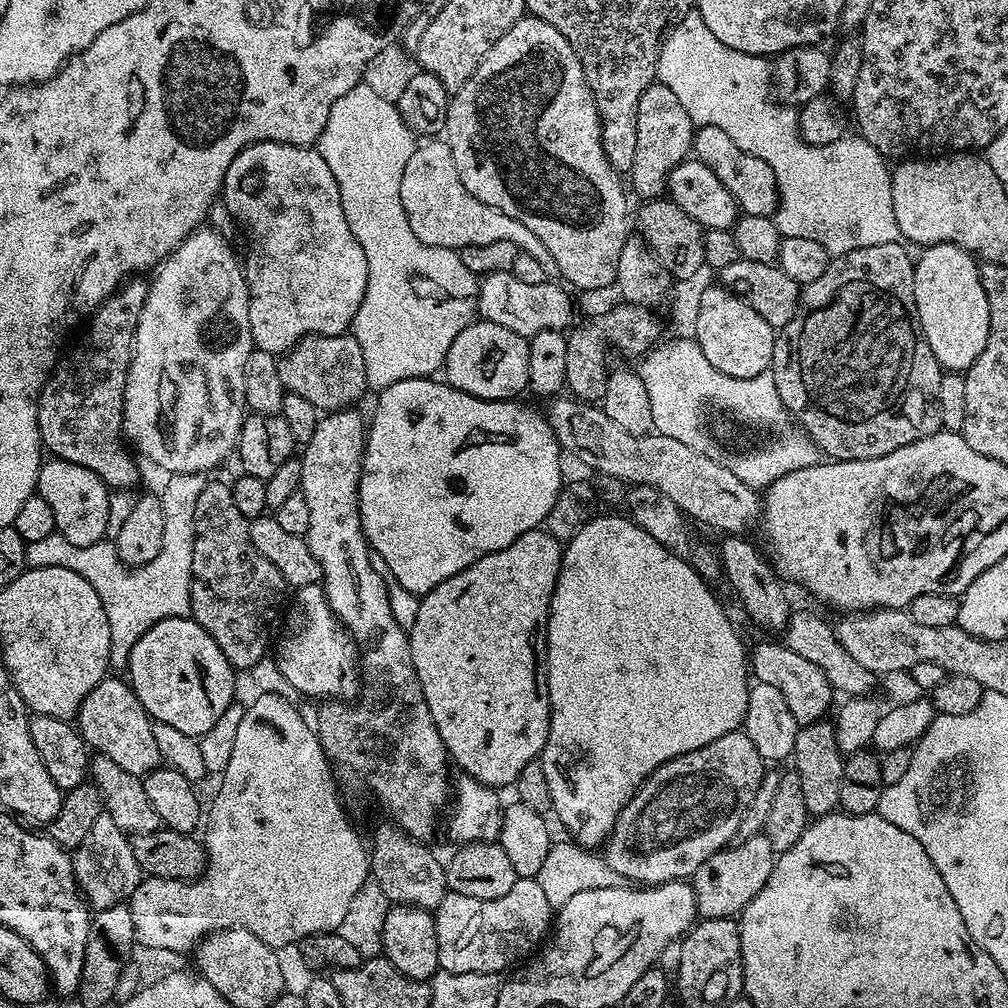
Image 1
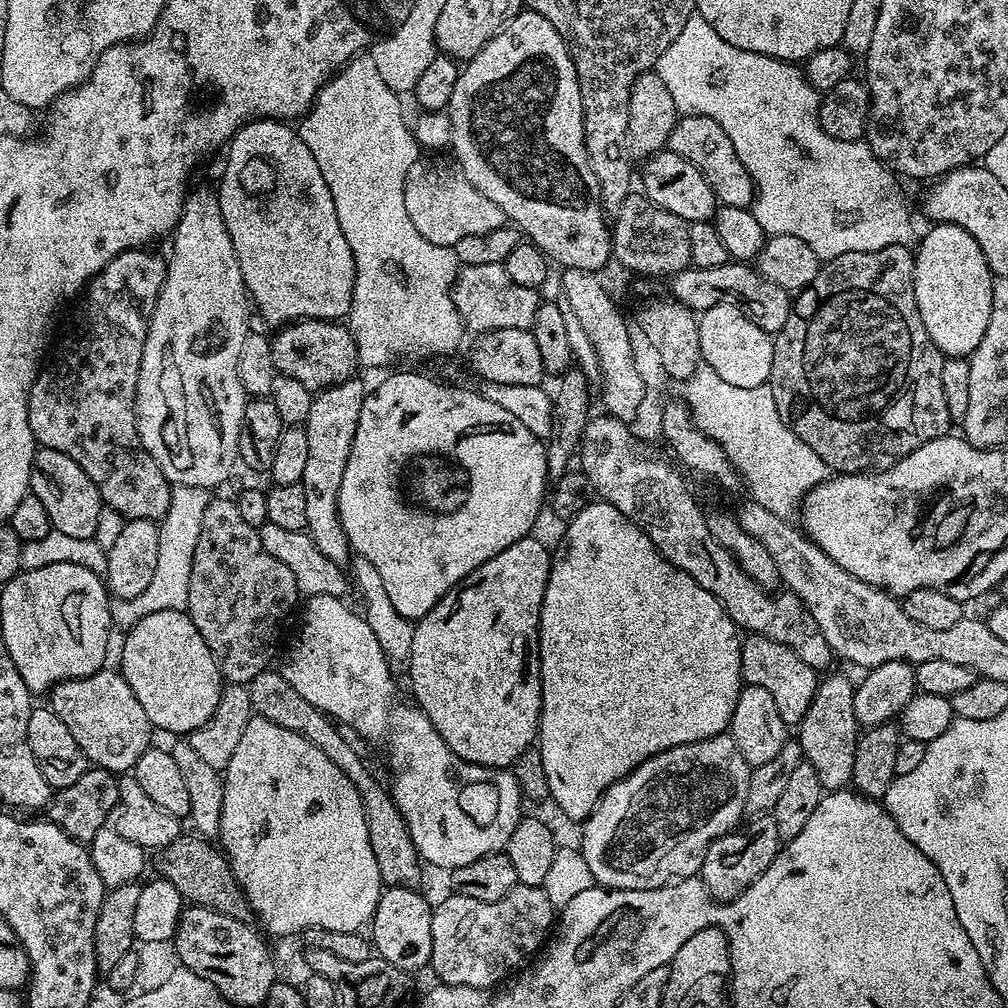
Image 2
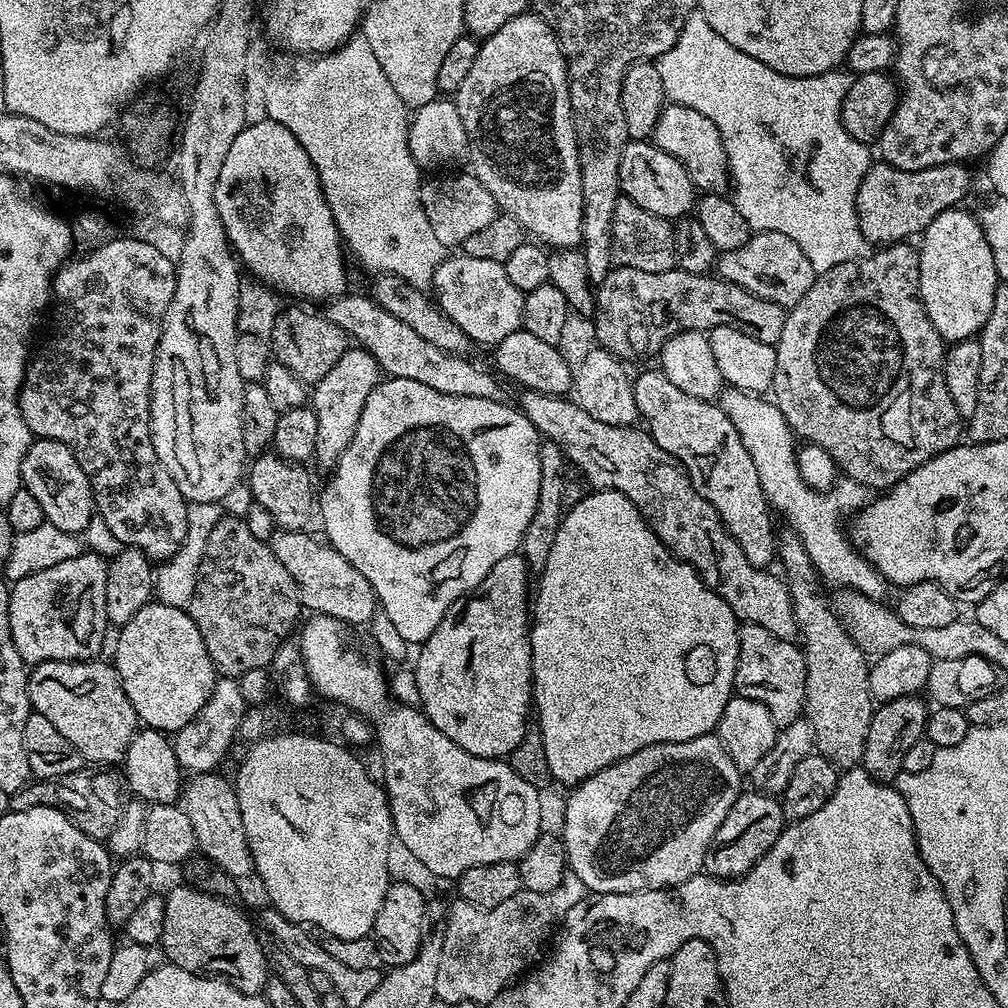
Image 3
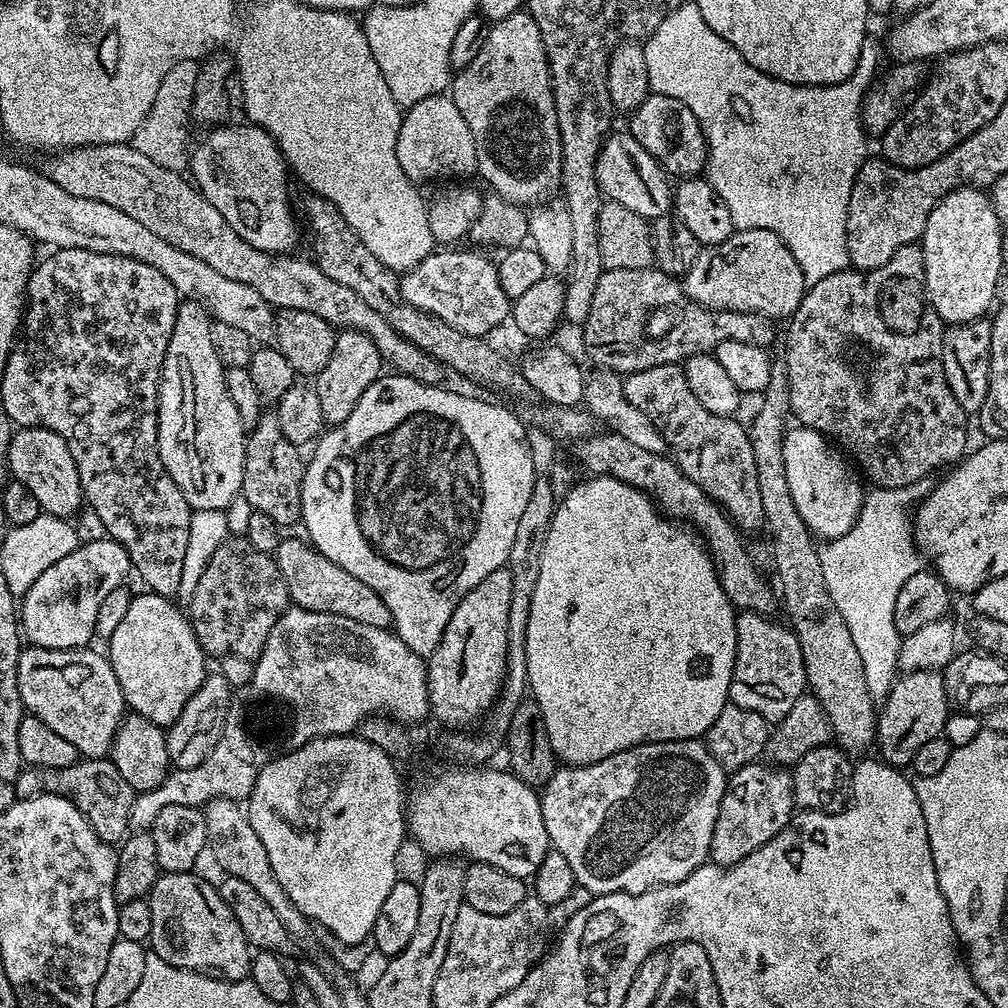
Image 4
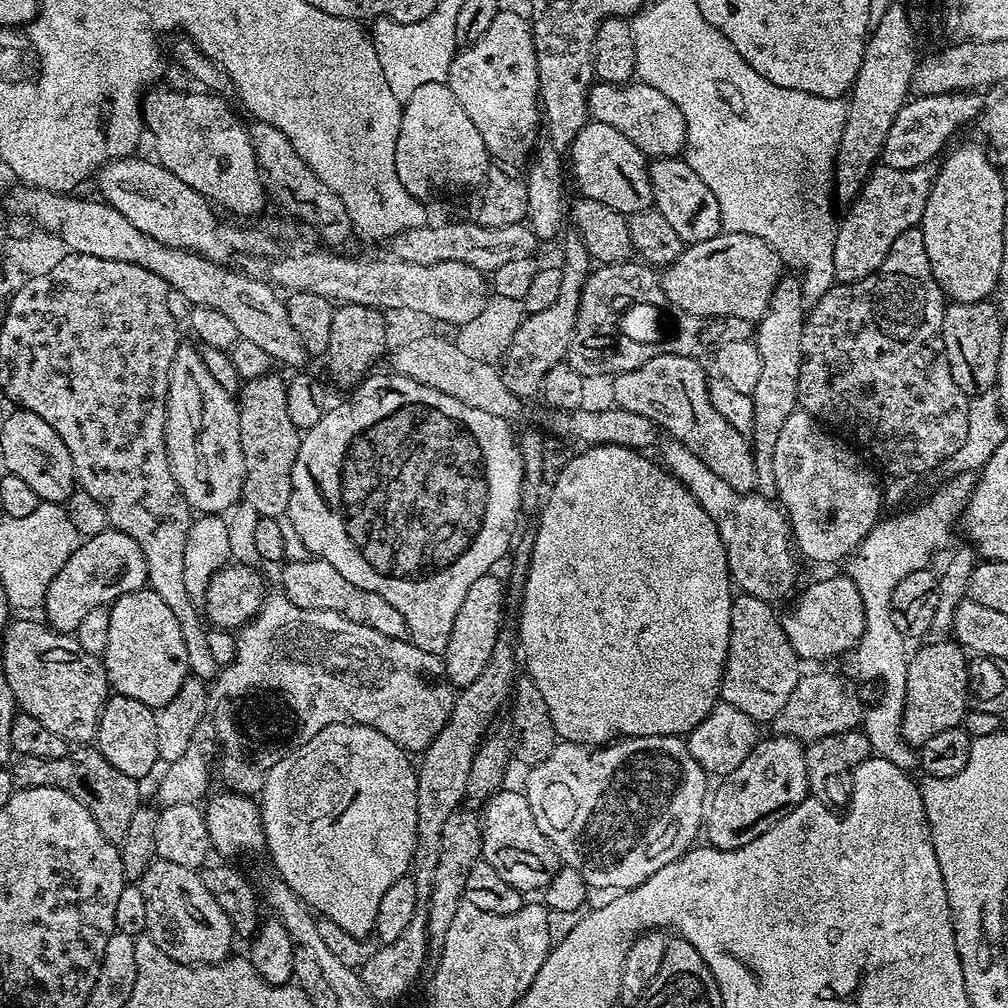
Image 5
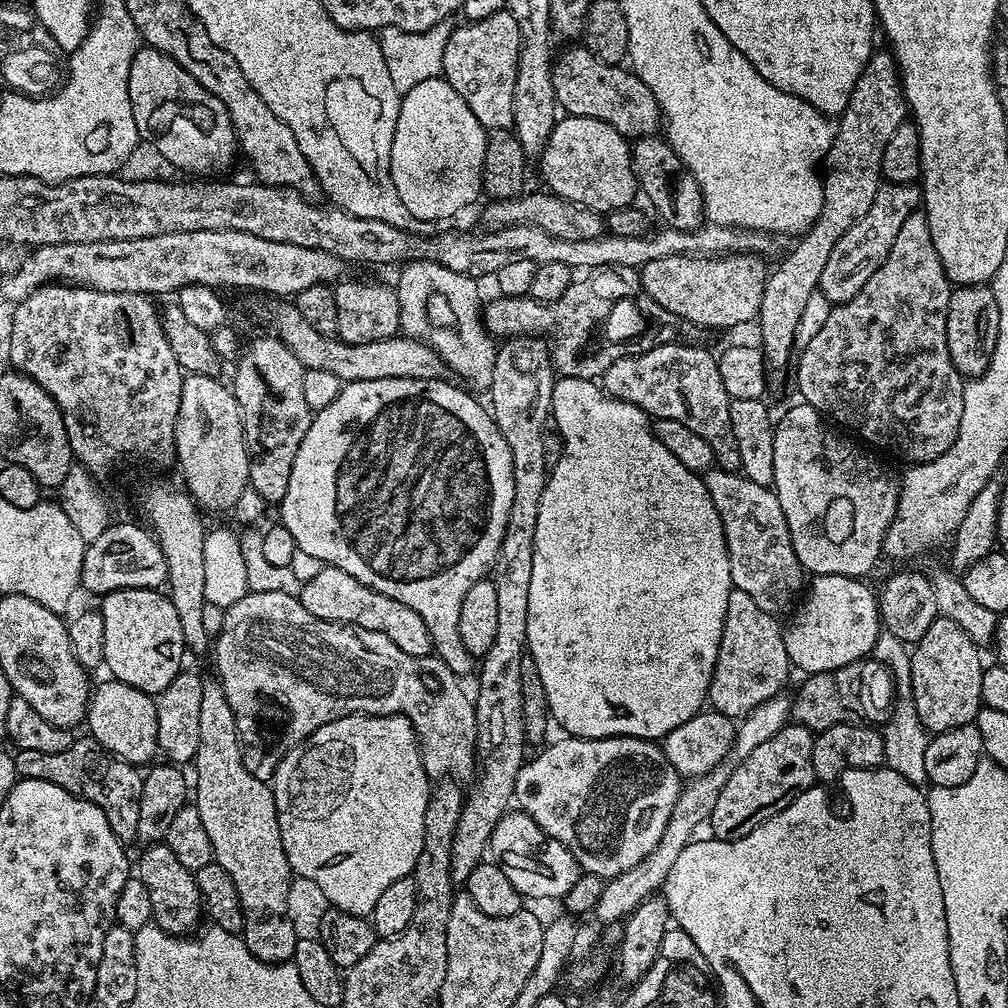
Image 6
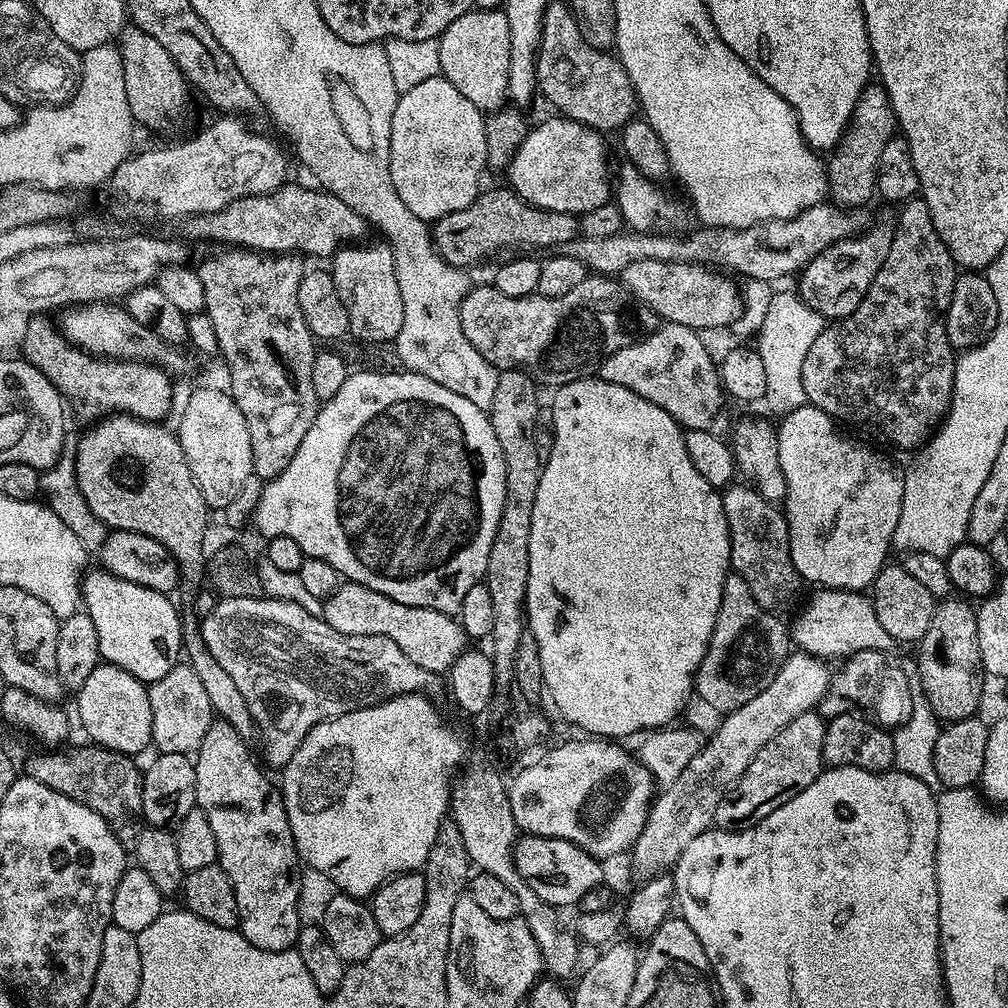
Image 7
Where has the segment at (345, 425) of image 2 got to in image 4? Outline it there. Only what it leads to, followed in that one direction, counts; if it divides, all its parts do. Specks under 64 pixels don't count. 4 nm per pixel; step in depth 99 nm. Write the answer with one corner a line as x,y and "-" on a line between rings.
345,328
337,331
334,342
334,354
330,354
330,362
314,377
314,387
318,394
318,402
322,402
322,414
329,425
339,426
354,406
358,406
358,398
366,394
366,390
382,375
382,361
378,346
365,332

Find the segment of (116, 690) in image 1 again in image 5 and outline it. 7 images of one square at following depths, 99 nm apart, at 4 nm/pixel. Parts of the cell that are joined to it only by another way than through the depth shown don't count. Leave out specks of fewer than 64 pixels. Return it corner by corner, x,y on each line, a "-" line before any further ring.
13,619
2,633
2,671
10,682
19,711
30,714
42,726
62,734
73,745
95,741
100,715
110,695
108,675
101,657
84,652
71,635
61,634
47,623

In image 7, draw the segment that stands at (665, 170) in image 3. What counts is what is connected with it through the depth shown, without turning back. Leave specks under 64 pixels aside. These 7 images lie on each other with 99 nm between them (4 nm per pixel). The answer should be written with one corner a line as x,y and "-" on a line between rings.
552,114
549,120
540,125
529,127
522,146
514,154
506,170
507,183
517,196
536,208
545,208
555,212
583,214
602,206
610,200
610,176
608,180
608,148
604,145
605,137
594,128
588,128
576,120
569,120
561,114

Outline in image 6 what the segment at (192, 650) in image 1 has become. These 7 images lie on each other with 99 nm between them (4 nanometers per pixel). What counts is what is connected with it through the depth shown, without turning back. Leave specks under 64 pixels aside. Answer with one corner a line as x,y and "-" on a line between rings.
123,588
107,592
99,601
98,610
102,614
102,622
106,626
104,639
105,669
109,668
111,679
126,682
126,686
134,686
149,694
159,694
174,682
174,678
182,670
180,664
186,657
184,639
182,638
182,622
178,622
178,610
174,610
171,600
163,591
154,588

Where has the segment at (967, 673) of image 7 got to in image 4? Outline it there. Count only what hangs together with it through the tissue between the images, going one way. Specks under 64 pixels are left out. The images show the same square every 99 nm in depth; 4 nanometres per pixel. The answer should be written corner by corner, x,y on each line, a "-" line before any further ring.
918,670
897,675
890,694
878,708
876,718
875,747
880,747
879,759
894,768
903,769
911,765
914,754
930,742
930,738
945,735
950,715
949,689
944,687
944,677
939,671

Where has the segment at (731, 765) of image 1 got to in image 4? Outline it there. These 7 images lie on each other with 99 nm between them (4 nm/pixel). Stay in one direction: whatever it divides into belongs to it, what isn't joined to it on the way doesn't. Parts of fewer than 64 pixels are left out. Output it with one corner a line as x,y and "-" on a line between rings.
667,740
653,744
639,744
625,752
610,754
610,758
602,758
602,762
594,762
586,766
560,766
546,782
539,793
542,806
542,822
546,822
546,834
549,845
566,857
570,862
570,870
574,870
579,887
590,890
594,894
606,892
629,892
637,896
651,888
659,888
661,884
677,884
682,882
694,870
709,863
710,838
714,834
714,822
718,822
718,810
722,806
722,794
728,785
726,770
710,754
707,743
695,740

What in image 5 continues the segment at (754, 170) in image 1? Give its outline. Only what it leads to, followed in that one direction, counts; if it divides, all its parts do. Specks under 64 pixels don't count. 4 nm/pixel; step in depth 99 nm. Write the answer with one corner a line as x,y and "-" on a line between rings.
629,82
625,85
593,83
588,92
588,115
598,122
606,122
606,126
614,126
618,134
626,134
626,138
630,138
630,142
634,142
634,146
638,146
638,150
648,158
679,157
688,142
688,123
682,110
678,110
678,106
674,106
674,102
670,102
670,98
662,94
662,90
654,90
654,86
643,82

